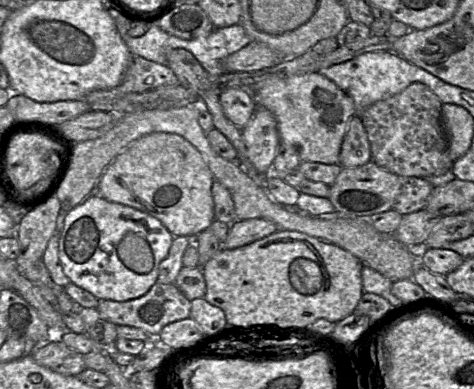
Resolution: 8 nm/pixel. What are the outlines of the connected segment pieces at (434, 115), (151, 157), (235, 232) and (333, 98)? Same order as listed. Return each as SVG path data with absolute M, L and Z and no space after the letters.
M415 82L398 94L379 100L364 109L362 123L370 143L371 160L380 168L404 177L428 177L441 175L451 169L448 140L442 124L442 103L432 90L423 83Z
M154 132L131 141L104 171L97 193L102 198L133 207L157 218L175 236L195 238L207 230L214 217L212 185L215 179L201 153L179 134Z
M262 218L236 220L230 225L222 249L235 249L262 239L278 230L278 226Z
M318 72L267 78L258 85L255 101L274 115L280 143L294 146L301 162L339 163L342 142L356 110L353 99L333 81Z

